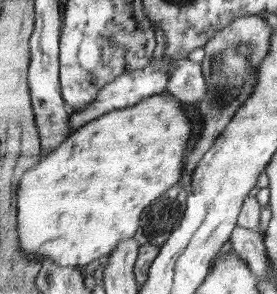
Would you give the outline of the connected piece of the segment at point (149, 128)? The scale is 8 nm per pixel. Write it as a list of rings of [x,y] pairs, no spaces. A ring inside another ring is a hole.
[[[163,91],[161,94],[150,96],[144,100],[138,102],[134,106],[128,108],[122,108],[120,110],[114,110],[107,112],[102,116],[98,116],[96,120],[88,122],[85,126],[78,128],[73,134],[68,136],[68,139],[62,141],[58,148],[54,151],[50,151],[48,154],[41,157],[41,160],[32,165],[32,168],[28,169],[22,177],[20,177],[20,184],[18,185],[18,202],[16,208],[18,208],[17,224],[18,224],[18,248],[22,252],[26,252],[26,256],[30,258],[36,258],[36,260],[52,260],[54,264],[62,267],[83,267],[93,260],[98,260],[102,256],[108,256],[116,245],[124,239],[131,239],[137,233],[137,227],[140,224],[140,217],[142,211],[151,202],[154,202],[156,198],[165,194],[166,191],[173,190],[176,186],[179,186],[180,180],[182,180],[184,168],[184,156],[188,153],[188,144],[190,136],[193,136],[190,131],[190,124],[182,108],[181,101],[178,98],[174,98],[170,92]]]

